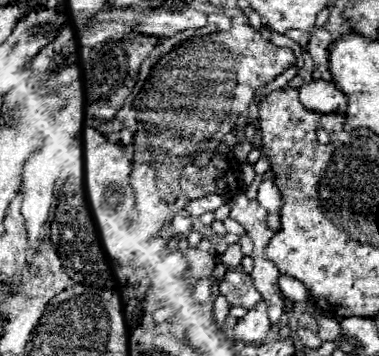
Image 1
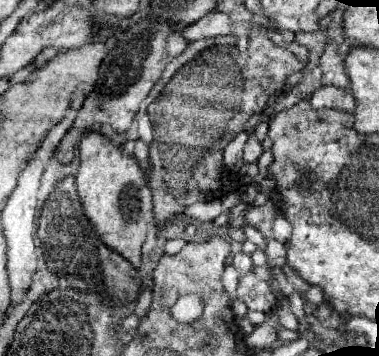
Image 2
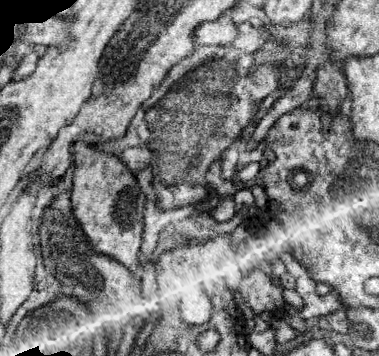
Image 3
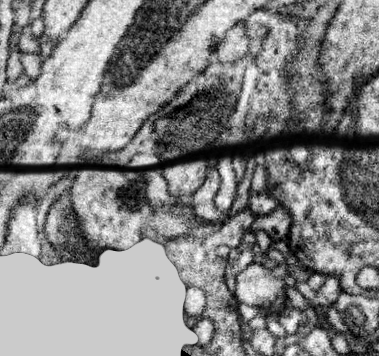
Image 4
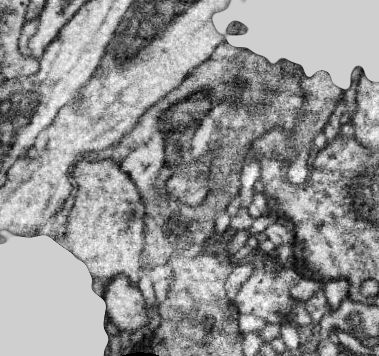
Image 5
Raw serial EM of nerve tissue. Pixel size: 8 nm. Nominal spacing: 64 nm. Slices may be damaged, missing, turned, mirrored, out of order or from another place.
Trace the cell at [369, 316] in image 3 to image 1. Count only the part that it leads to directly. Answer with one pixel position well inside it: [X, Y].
[360, 338]

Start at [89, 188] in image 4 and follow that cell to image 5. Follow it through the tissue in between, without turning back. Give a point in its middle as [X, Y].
[106, 229]

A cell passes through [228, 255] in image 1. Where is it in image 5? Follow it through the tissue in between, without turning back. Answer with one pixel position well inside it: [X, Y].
[240, 274]

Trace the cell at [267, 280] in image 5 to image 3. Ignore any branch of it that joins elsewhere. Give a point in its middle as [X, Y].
[258, 291]

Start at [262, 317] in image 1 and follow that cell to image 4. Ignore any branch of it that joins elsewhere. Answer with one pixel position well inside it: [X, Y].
[262, 341]

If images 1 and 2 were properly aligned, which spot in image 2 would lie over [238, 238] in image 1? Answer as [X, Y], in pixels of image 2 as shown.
[249, 241]

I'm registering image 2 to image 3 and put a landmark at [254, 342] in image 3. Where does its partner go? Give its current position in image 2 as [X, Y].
[250, 344]

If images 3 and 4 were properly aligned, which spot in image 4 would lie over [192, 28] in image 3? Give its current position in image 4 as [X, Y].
[197, 37]

